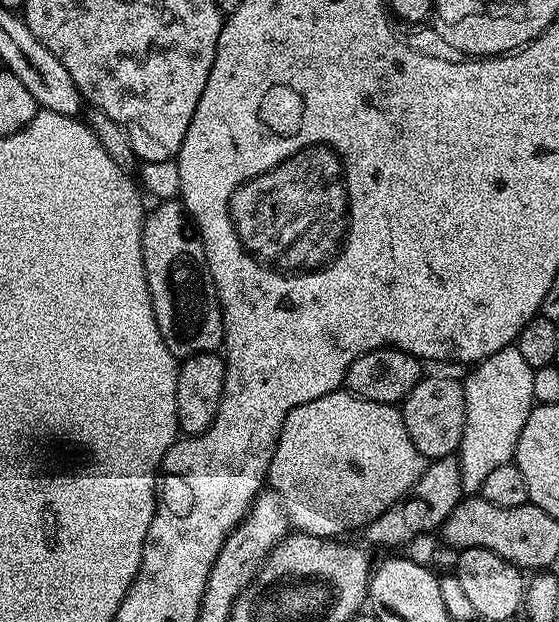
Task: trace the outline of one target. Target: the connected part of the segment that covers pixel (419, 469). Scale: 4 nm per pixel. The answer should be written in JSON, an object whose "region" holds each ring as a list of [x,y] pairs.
{"region":[[[338,389],[323,397],[315,397],[315,401],[307,401],[307,405],[299,405],[295,409],[291,409],[291,413],[285,419],[283,429],[279,433],[277,448],[274,449],[271,457],[267,483],[280,497],[283,509],[289,518],[290,528],[296,529],[302,535],[313,535],[316,539],[333,539],[341,537],[344,531],[353,531],[356,527],[357,530],[364,528],[366,523],[382,515],[391,504],[396,503],[398,499],[405,498],[409,490],[413,488],[413,484],[417,482],[417,478],[425,472],[426,466],[426,460],[419,453],[419,449],[415,449],[415,445],[407,433],[407,425],[403,425],[401,412],[394,404],[367,401],[348,389]]]}

